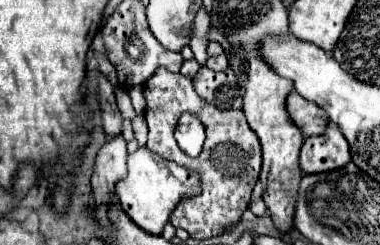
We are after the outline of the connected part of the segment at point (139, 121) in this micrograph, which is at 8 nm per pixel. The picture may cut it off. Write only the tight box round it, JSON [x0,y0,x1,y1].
[133,114,147,144]

